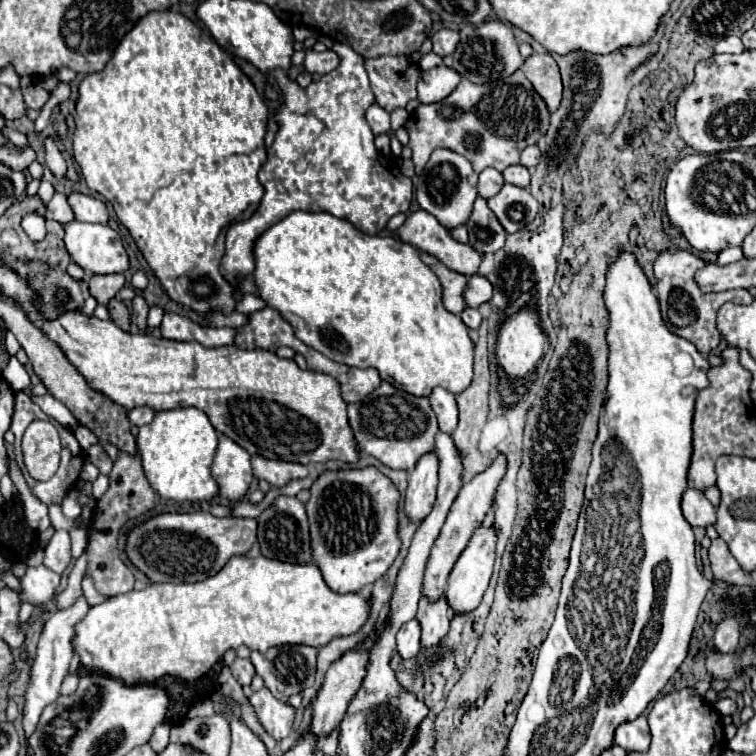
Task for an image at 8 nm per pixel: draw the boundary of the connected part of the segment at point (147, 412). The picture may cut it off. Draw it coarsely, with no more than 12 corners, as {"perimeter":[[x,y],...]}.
{"perimeter":[[146,406],[128,412],[128,422],[138,428],[152,422],[154,410]]}

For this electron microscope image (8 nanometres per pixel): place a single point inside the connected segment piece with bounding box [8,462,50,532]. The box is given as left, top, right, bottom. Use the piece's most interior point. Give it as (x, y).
(36, 512)

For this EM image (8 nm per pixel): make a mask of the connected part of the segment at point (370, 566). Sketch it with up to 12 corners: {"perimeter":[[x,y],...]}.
{"perimeter":[[372,466],[324,472],[314,564],[354,594],[400,552],[400,492]]}

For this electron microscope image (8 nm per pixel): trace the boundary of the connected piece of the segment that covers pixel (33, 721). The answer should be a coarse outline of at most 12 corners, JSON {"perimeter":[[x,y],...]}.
{"perimeter":[[80,596],[44,624],[24,702],[26,738],[60,696],[74,656]]}

